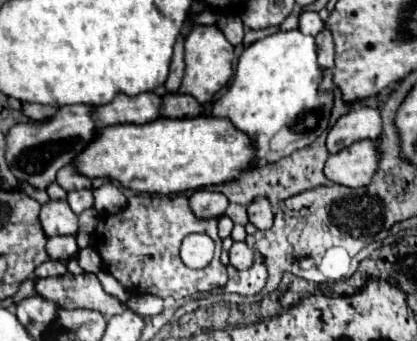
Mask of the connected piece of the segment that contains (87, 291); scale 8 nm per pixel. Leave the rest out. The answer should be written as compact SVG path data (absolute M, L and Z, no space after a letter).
M64 273L60 277L44 277L36 279L34 283L36 295L42 299L54 303L60 309L96 309L106 319L120 315L124 311L124 305L116 299L104 293L100 281L96 275L72 275Z

